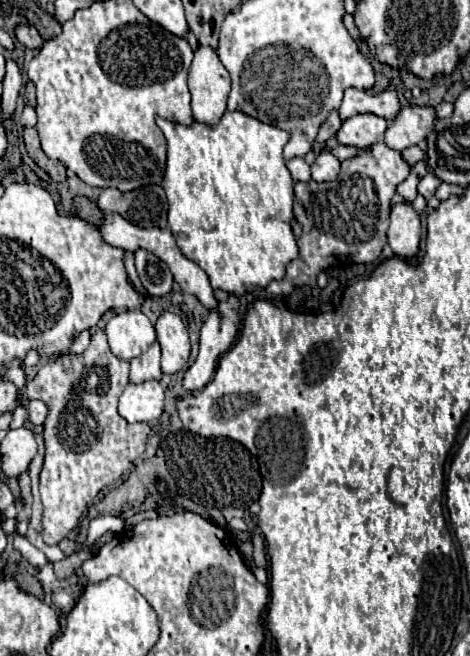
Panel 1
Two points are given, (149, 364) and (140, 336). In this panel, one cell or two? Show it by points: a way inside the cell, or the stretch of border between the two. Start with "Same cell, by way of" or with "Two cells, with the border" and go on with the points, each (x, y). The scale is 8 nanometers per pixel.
Two cells, with the border (129, 362), (133, 358), (140, 356), (143, 352), (146, 352), (146, 349), (149, 349), (149, 346), (151, 344), (154, 344), (156, 341)

